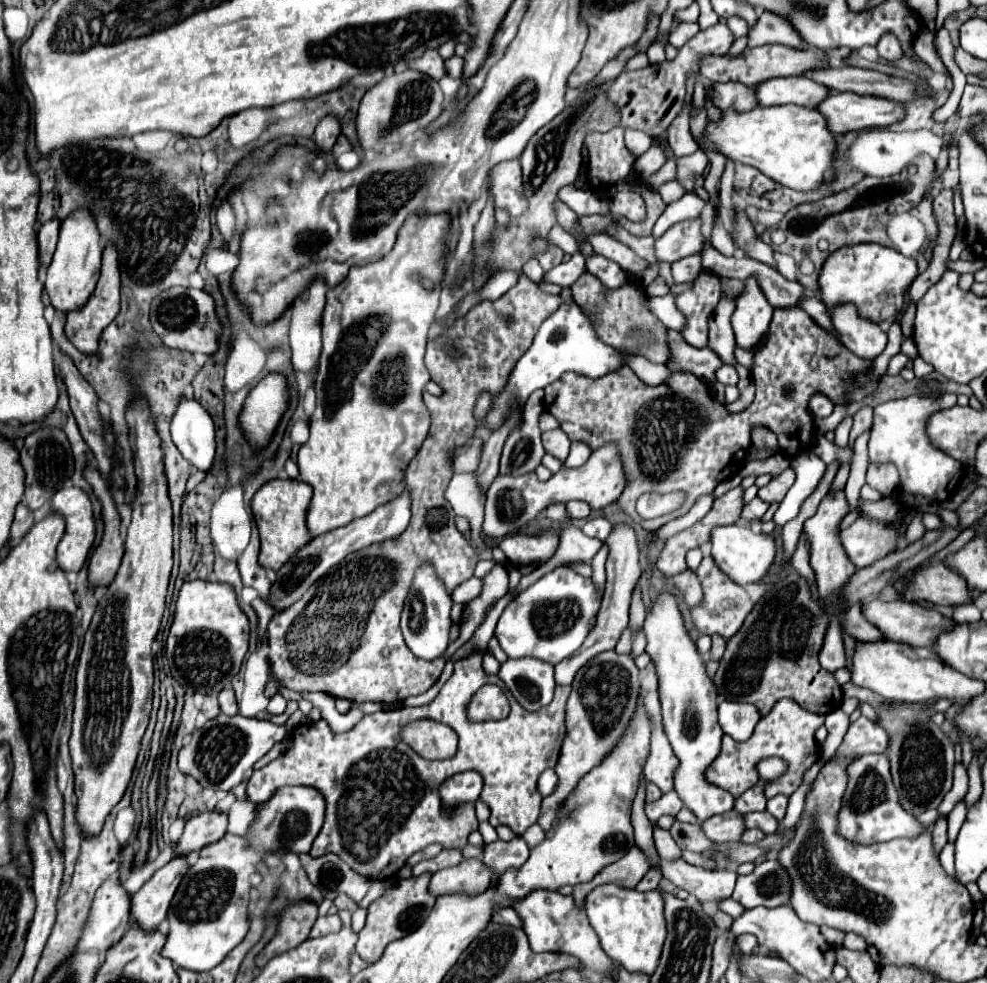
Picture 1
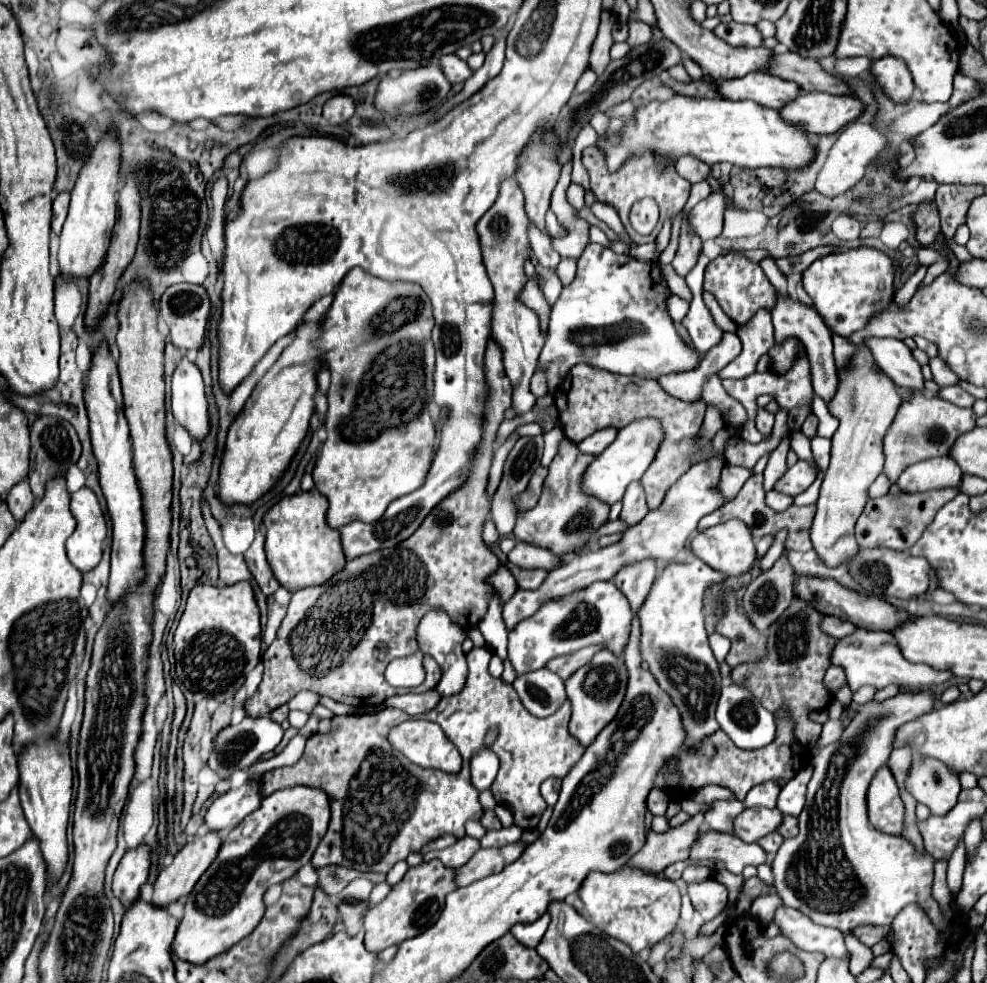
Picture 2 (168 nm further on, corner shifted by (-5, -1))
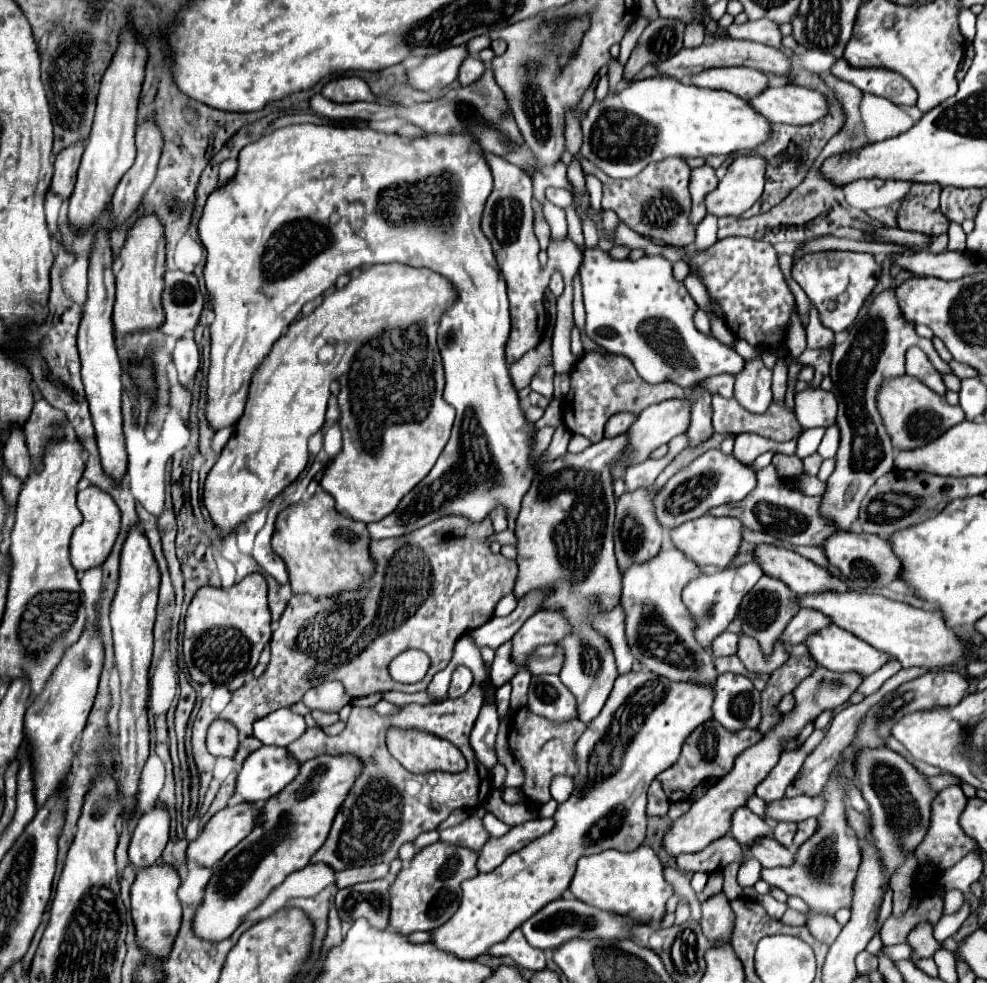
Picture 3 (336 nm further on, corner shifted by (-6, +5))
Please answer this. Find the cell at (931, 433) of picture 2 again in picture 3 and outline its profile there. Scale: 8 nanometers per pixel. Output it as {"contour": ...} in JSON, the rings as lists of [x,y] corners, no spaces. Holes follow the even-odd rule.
{"contour":[[[908,374],[902,378],[886,380],[882,384],[882,390],[878,394],[878,410],[896,452],[908,448],[922,448],[924,444],[930,444],[932,440],[936,440],[936,436],[942,436],[944,432],[948,432],[948,428],[960,424],[966,418],[960,406],[948,404],[944,396],[932,392],[928,386]]]}

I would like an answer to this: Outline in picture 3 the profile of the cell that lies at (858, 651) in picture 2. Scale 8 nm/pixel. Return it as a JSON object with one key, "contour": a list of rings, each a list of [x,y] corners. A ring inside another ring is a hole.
{"contour":[[[836,624],[808,636],[806,644],[820,666],[834,672],[856,672],[862,678],[870,676],[890,660],[886,652],[880,652],[858,636],[844,632],[844,628],[836,628]]]}

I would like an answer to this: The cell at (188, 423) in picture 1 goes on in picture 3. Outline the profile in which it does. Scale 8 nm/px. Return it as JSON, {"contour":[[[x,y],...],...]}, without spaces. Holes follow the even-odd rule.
{"contour":[[[192,334],[178,340],[172,360],[174,360],[174,366],[178,370],[178,382],[190,390],[192,378],[196,376],[196,372],[200,368],[200,354],[198,354],[198,348],[196,348]]]}

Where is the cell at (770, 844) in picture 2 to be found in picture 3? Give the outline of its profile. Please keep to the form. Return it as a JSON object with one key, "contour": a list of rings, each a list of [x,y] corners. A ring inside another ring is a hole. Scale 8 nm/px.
{"contour":[[[780,822],[780,824],[776,824],[776,828],[772,832],[774,840],[780,842],[782,846],[790,846],[794,834],[796,834],[796,824],[794,822]]]}

